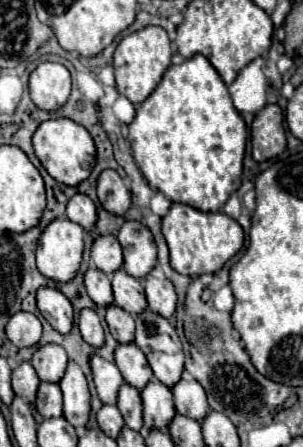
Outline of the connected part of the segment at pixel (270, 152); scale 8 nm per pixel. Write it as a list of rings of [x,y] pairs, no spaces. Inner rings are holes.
[[[267,104],[261,112],[255,114],[251,126],[251,144],[253,158],[257,162],[275,158],[287,148],[287,138],[283,130],[283,110],[277,104]]]

